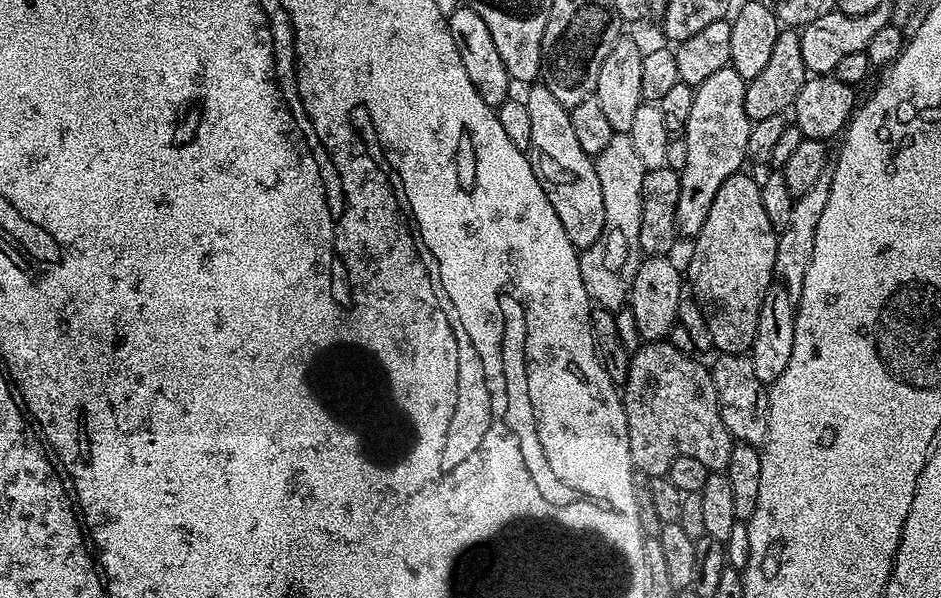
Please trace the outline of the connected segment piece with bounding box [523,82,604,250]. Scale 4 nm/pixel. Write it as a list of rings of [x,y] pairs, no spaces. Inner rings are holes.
[[[533,83],[527,92],[528,96],[525,95],[523,101],[530,114],[531,151],[537,152],[552,167],[537,167],[536,177],[542,190],[546,190],[546,198],[550,198],[550,206],[554,206],[554,214],[558,214],[570,242],[578,250],[583,250],[596,242],[604,229],[602,186],[598,182],[596,161],[582,150],[578,137],[574,135],[569,109],[550,94],[545,84]]]

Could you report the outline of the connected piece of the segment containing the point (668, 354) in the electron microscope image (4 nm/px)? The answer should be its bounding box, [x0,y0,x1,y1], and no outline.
[622,342,734,477]

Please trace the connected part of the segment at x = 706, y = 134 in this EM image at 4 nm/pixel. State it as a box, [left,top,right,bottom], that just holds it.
[676,66,752,238]

